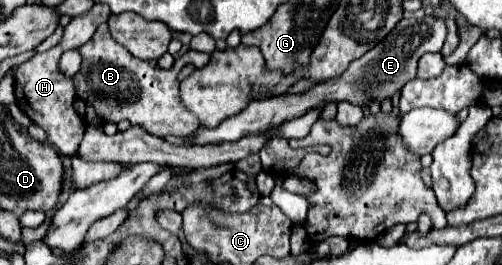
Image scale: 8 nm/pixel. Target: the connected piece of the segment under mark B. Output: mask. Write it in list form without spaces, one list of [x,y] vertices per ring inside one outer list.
[[[100,24],[94,38],[80,48],[82,68],[74,74],[76,96],[94,106],[100,122],[130,120],[132,126],[140,126],[154,136],[188,136],[198,128],[196,116],[184,110],[180,102],[180,82],[178,72],[186,64],[204,68],[210,60],[204,52],[189,50],[174,62],[170,70],[164,70],[156,60],[140,60],[132,56],[124,46],[114,42],[108,32],[108,24]]]

